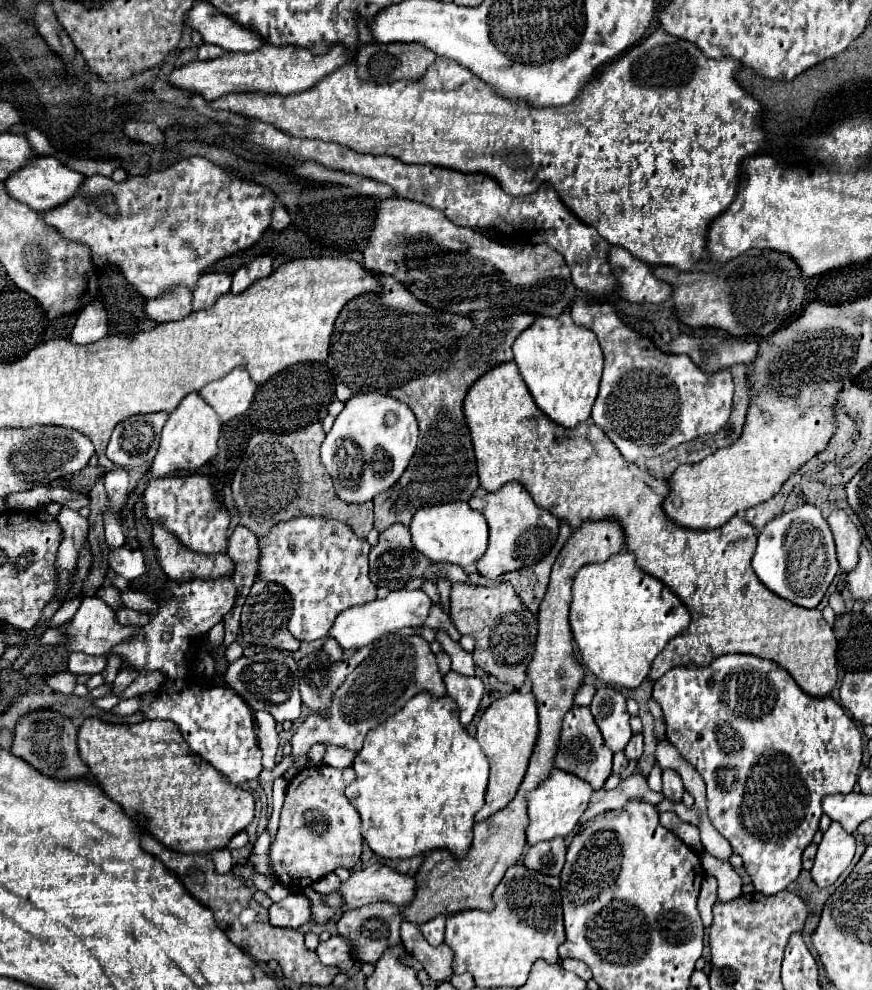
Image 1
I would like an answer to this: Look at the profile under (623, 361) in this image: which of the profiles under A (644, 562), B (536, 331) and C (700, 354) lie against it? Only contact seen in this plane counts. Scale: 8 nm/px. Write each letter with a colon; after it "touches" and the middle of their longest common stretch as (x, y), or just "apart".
A: touches (613, 442)
B: touches (602, 353)
C: touches (694, 362)

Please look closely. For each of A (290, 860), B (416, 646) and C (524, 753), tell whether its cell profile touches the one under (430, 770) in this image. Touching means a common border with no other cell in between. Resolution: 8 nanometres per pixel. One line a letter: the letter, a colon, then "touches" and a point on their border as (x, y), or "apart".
A: touches (352, 804)
B: touches (399, 711)
C: touches (488, 775)

